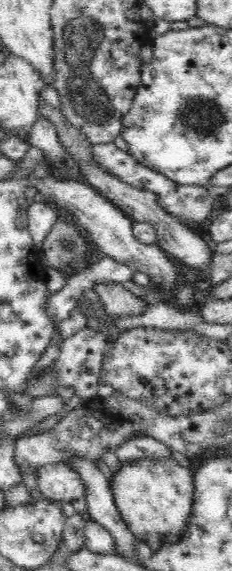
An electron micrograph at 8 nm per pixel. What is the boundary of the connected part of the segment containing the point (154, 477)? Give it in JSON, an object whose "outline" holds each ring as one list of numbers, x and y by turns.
{"outline":[[171,458,169,461,141,459,137,463,121,462,120,468,113,472,110,486,116,508,127,528,149,549,161,550,182,541,193,507,193,470]]}

